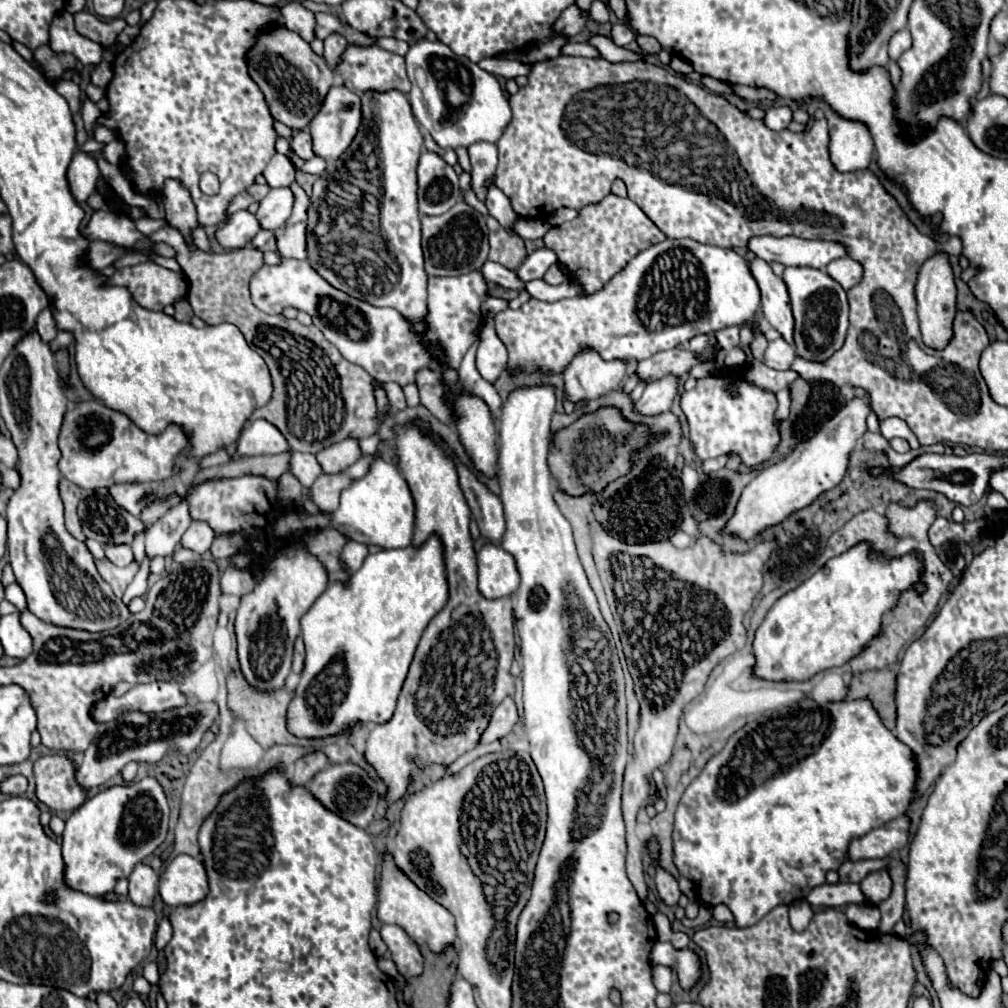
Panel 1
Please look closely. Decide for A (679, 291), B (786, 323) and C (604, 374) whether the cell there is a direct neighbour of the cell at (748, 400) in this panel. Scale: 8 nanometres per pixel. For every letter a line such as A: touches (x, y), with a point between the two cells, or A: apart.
A: apart
B: apart
C: apart

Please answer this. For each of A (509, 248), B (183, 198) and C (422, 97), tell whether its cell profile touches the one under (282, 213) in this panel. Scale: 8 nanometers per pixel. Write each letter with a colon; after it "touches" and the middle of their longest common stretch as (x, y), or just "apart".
A: apart
B: apart
C: apart

